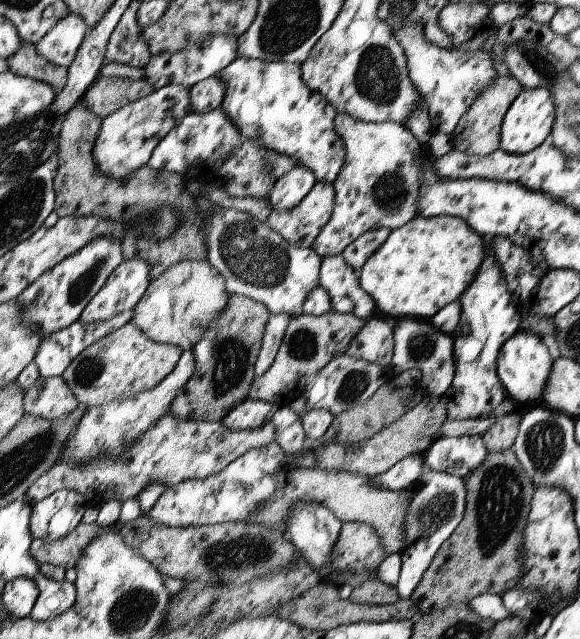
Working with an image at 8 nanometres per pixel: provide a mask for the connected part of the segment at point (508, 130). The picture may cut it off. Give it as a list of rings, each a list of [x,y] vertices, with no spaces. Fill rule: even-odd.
[[[545,86],[535,87],[535,89],[522,88],[503,118],[500,148],[511,155],[525,155],[550,137],[553,123],[555,123],[555,103],[551,91]]]

